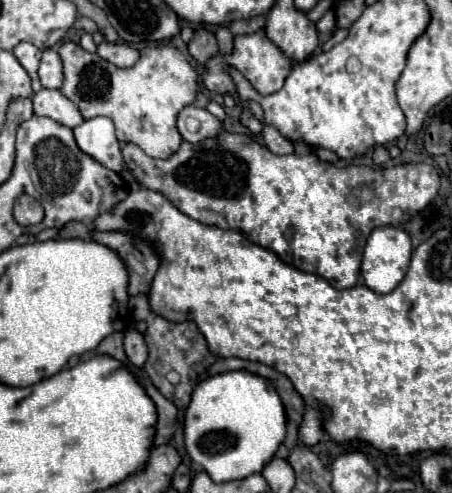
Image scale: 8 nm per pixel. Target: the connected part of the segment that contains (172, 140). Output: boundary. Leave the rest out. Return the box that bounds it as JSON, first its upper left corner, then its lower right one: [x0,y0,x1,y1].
[59,42,199,158]

